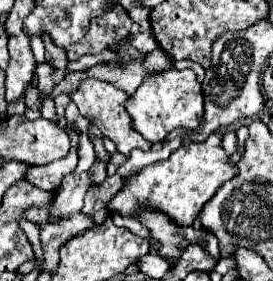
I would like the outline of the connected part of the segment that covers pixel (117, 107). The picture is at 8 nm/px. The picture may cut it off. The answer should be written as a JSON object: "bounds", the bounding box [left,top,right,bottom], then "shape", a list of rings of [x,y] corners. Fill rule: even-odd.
{"bounds":[70,78,152,156],"shape":[[[88,78],[80,84],[80,90],[76,90],[74,94],[70,94],[70,100],[76,102],[80,114],[92,122],[94,126],[98,126],[102,130],[102,134],[106,138],[110,138],[116,146],[118,146],[118,152],[122,152],[124,156],[130,154],[130,150],[134,148],[140,148],[140,150],[148,150],[152,146],[152,142],[148,142],[146,138],[142,138],[132,126],[130,126],[130,116],[126,114],[126,108],[124,108],[124,102],[126,102],[128,94],[118,90],[116,86],[108,84],[108,82],[98,82],[94,78]]]}

